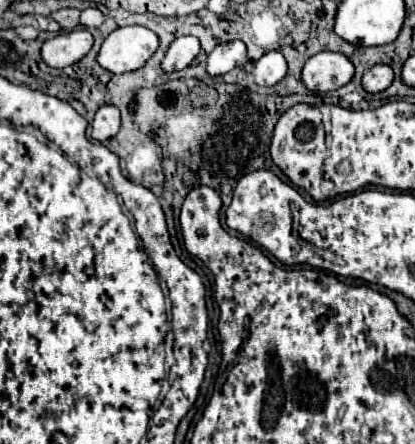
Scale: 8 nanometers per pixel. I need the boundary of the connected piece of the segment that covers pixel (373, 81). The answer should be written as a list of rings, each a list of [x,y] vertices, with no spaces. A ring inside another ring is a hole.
[[[378,64],[378,66],[372,66],[368,72],[364,72],[362,76],[362,86],[366,92],[370,94],[378,94],[382,90],[386,90],[394,80],[394,72],[390,66],[384,66],[384,64]]]

